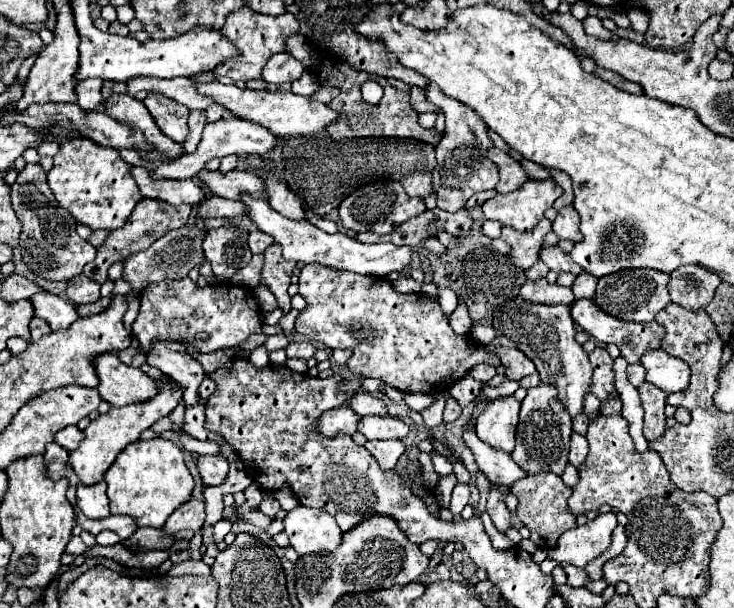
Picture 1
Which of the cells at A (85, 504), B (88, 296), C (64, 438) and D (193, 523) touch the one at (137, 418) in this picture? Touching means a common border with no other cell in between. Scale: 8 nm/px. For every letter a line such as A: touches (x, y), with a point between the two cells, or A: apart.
A: touches (91, 483)
B: apart
C: touches (80, 442)
D: apart

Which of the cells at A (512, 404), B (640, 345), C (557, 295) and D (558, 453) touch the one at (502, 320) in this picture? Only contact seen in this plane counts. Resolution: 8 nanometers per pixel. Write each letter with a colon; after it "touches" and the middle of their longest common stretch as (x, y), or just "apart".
A: apart
B: touches (571, 315)
C: touches (543, 302)
D: touches (558, 397)

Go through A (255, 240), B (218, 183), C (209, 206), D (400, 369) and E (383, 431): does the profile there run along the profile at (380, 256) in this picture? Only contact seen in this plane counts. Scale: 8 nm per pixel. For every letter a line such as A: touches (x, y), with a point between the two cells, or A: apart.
A: touches (266, 234)
B: touches (252, 196)
C: touches (244, 206)
D: touches (344, 270)
E: apart

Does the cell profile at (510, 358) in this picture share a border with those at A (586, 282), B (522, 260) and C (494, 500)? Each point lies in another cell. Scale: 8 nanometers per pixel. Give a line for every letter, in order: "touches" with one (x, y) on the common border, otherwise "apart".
A: apart
B: apart
C: apart

